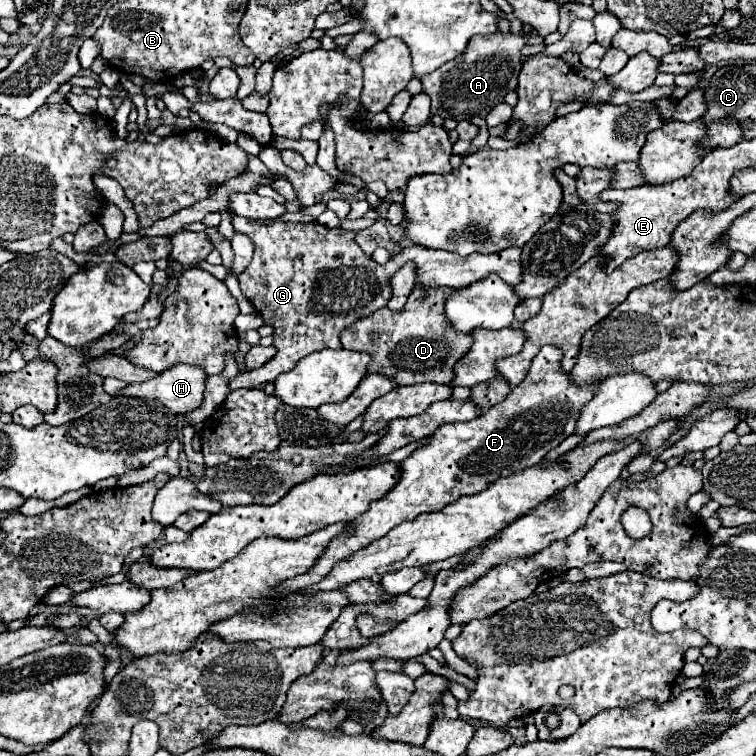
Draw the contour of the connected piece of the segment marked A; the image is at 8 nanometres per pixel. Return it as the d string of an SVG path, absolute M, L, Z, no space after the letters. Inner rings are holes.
M495 32L491 38L471 38L467 52L459 58L443 64L439 70L421 76L423 92L431 96L431 114L441 118L453 118L457 122L473 116L485 118L505 94L517 88L517 76L521 70L521 48L527 44L527 36L513 32Z

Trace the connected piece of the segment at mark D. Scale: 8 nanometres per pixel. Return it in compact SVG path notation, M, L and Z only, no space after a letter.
M415 286L403 310L393 312L389 308L381 308L375 314L347 326L341 334L341 346L369 354L371 362L367 370L371 374L379 372L395 378L399 386L419 382L449 384L455 378L455 362L459 362L459 358L467 354L467 348L471 348L471 334L451 330L451 324L443 314L447 294L451 294L451 288Z

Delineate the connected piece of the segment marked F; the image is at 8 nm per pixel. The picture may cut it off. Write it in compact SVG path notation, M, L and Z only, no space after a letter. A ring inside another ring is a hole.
M543 346L535 356L527 378L515 386L503 402L491 406L475 420L439 426L429 438L427 446L415 450L401 462L401 480L387 496L371 502L369 510L355 520L353 534L343 532L341 536L333 538L329 542L331 546L325 548L311 570L299 578L283 582L281 590L289 592L321 582L339 560L385 536L397 524L415 520L425 512L441 510L459 496L477 494L503 476L511 476L539 464L547 452L557 448L575 432L579 406L585 406L593 398L595 386L599 384L591 382L591 386L575 386L569 372L563 372L561 360L563 350L557 346Z

